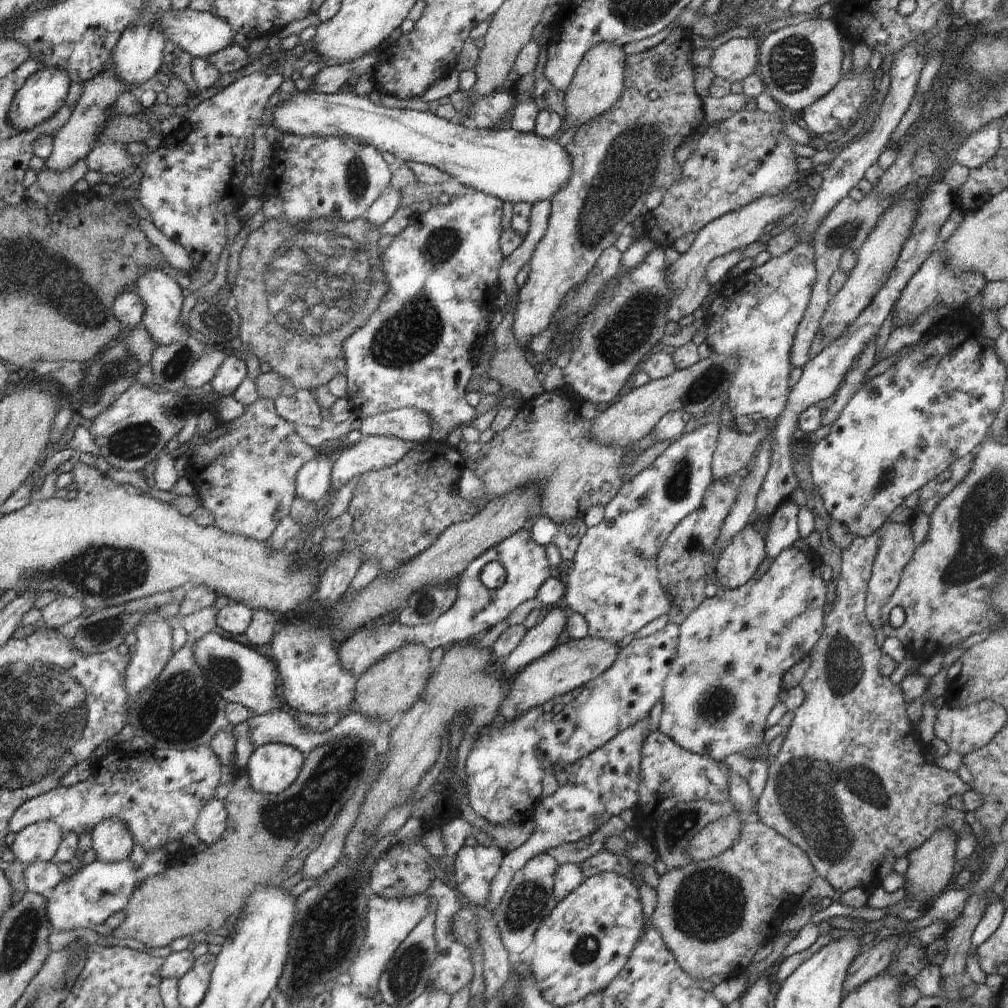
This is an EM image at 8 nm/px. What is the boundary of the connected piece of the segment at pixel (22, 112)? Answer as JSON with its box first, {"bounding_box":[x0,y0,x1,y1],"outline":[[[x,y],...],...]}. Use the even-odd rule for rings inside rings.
{"bounding_box":[8,66,71,132],"outline":[[[44,66],[42,70],[19,84],[14,101],[10,104],[8,124],[14,126],[17,132],[39,126],[40,122],[44,122],[46,118],[56,114],[65,104],[71,82],[68,72],[60,70],[58,66]]]}

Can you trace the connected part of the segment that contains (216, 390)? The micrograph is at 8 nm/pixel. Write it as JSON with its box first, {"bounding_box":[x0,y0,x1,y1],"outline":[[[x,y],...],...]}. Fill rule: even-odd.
{"bounding_box":[210,353,247,397],"outline":[[[228,353],[216,376],[210,380],[214,396],[225,397],[233,395],[237,388],[247,378],[247,366],[232,353]]]}

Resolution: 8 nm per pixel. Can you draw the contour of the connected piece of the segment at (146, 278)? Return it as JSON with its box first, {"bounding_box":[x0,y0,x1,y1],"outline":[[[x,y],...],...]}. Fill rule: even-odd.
{"bounding_box":[134,268,190,347],"outline":[[[150,268],[134,282],[134,286],[134,294],[138,294],[144,306],[142,324],[157,347],[183,342],[190,337],[188,326],[180,322],[180,312],[185,299],[182,294],[185,291],[170,276],[164,274],[159,268]]]}

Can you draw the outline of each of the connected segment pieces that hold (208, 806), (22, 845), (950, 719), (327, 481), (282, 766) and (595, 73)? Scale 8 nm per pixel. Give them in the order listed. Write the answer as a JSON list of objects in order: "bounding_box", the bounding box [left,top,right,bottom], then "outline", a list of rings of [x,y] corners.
[{"bounding_box":[194,797,228,846],"outline":[[[216,797],[210,798],[202,806],[202,810],[198,812],[198,818],[194,822],[194,830],[200,841],[202,840],[207,846],[218,842],[222,832],[226,830],[227,818],[228,812],[223,800],[218,800]]]},{"bounding_box":[10,820,65,865],"outline":[[[58,820],[38,822],[18,832],[10,849],[22,865],[51,862],[65,833]]]},{"bounding_box":[932,700,1006,757],"outline":[[[982,700],[964,707],[954,703],[950,706],[943,705],[940,710],[937,710],[936,719],[932,721],[935,736],[948,744],[950,752],[958,752],[964,757],[966,754],[986,746],[1006,725],[1006,720],[1006,710],[1000,704]]]},{"bounding_box":[296,453,335,502],"outline":[[[320,453],[304,462],[296,476],[296,495],[308,502],[318,502],[331,488],[331,473],[335,456]]]},{"bounding_box":[245,743,305,794],"outline":[[[283,743],[258,746],[245,767],[252,788],[263,794],[280,794],[300,775],[305,755],[298,748]]]},{"bounding_box":[563,42,625,128],"outline":[[[600,42],[594,48],[586,50],[586,54],[584,54],[584,58],[582,58],[571,84],[565,92],[566,114],[564,114],[563,121],[568,128],[580,127],[582,124],[594,120],[596,116],[604,114],[608,108],[612,108],[618,102],[624,87],[625,62],[624,46]]]}]

